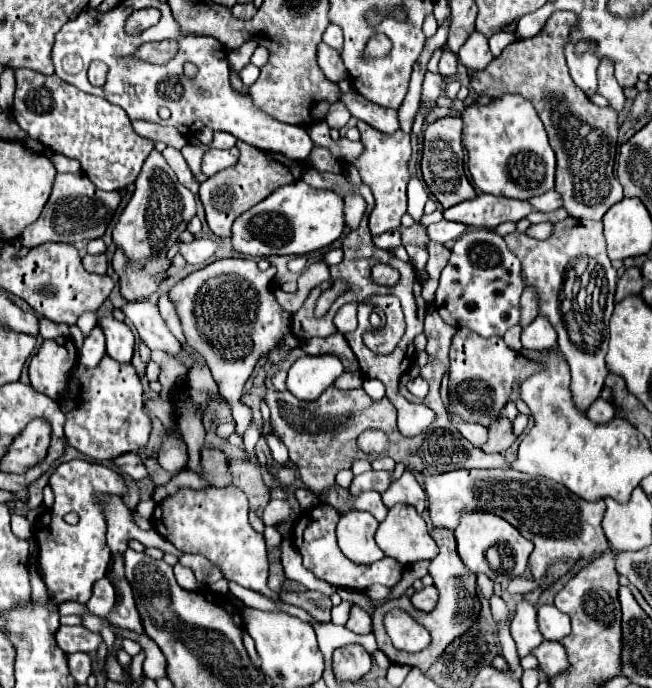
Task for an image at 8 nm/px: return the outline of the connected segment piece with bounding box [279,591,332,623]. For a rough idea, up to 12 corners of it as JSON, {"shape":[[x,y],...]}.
{"shape":[[281,591],[280,600],[328,623],[332,601],[317,591]]}

